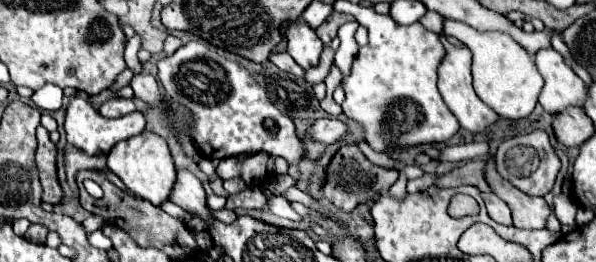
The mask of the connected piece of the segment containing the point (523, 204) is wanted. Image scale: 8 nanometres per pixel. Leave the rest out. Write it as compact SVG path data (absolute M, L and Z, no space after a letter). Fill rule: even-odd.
M493 159L487 163L487 181L497 197L509 203L513 211L513 225L519 229L545 229L547 217L551 213L547 201L543 197L529 197L505 181L493 165Z

